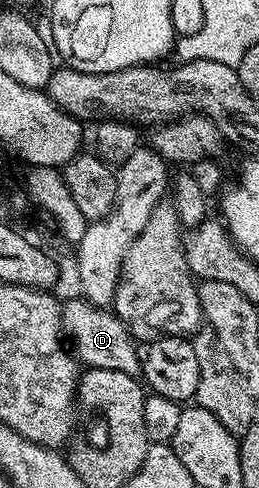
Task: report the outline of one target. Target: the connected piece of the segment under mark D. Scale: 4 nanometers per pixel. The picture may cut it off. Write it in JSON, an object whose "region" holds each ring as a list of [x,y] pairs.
{"region":[[[76,296],[71,303],[63,306],[63,328],[69,335],[76,359],[84,367],[93,370],[109,368],[113,372],[139,374],[139,350],[136,339],[131,337],[130,330],[119,319],[119,315],[110,309],[94,306],[86,298]]]}

